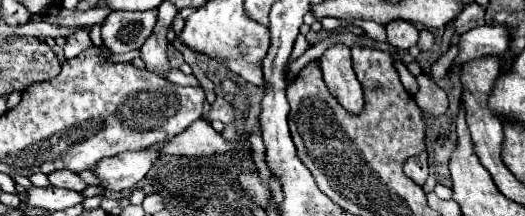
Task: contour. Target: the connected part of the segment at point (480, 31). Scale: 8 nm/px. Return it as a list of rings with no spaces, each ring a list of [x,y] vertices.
[[[479,26],[473,28],[459,38],[459,54],[453,60],[451,68],[461,66],[463,62],[475,60],[475,58],[485,58],[485,56],[501,56],[503,52],[509,50],[509,30],[507,26]]]

